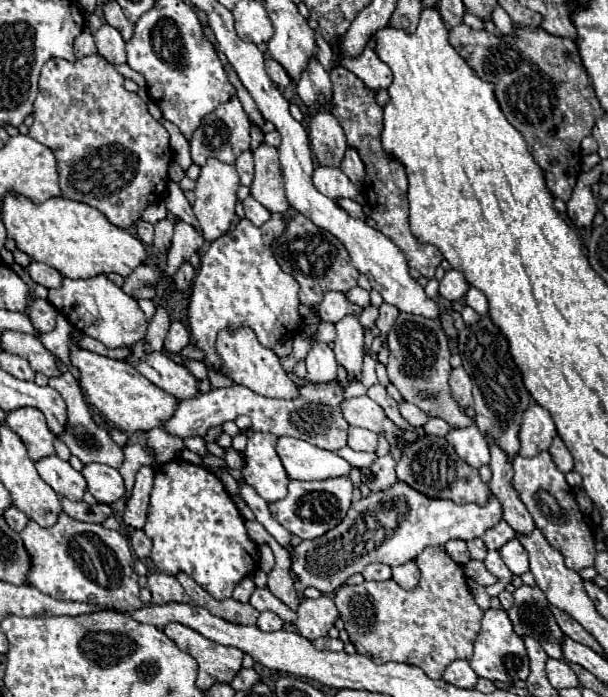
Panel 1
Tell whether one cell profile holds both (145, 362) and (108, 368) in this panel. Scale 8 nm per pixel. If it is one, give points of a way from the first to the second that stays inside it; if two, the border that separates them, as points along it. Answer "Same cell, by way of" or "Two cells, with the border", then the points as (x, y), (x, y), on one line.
Two cells, with the border (125, 360), (141, 373), (143, 377), (149, 379), (153, 385), (157, 385), (157, 387), (160, 387), (167, 393), (172, 393), (180, 402)

